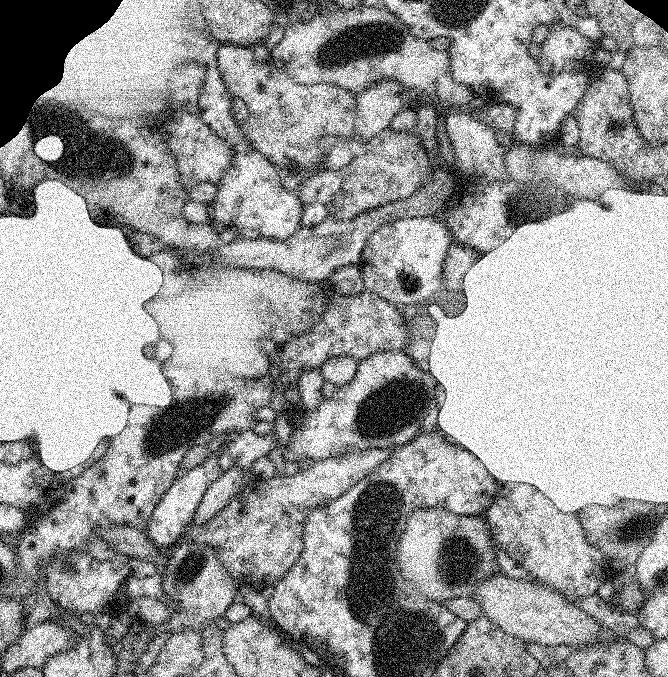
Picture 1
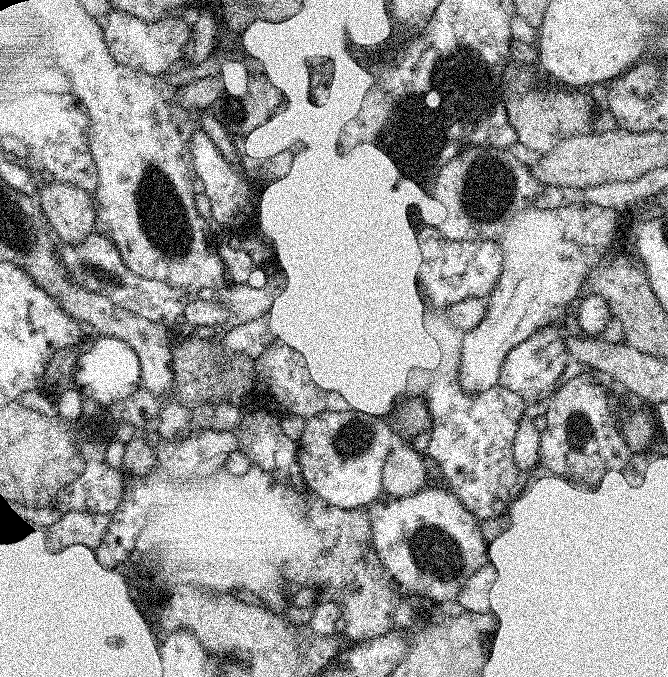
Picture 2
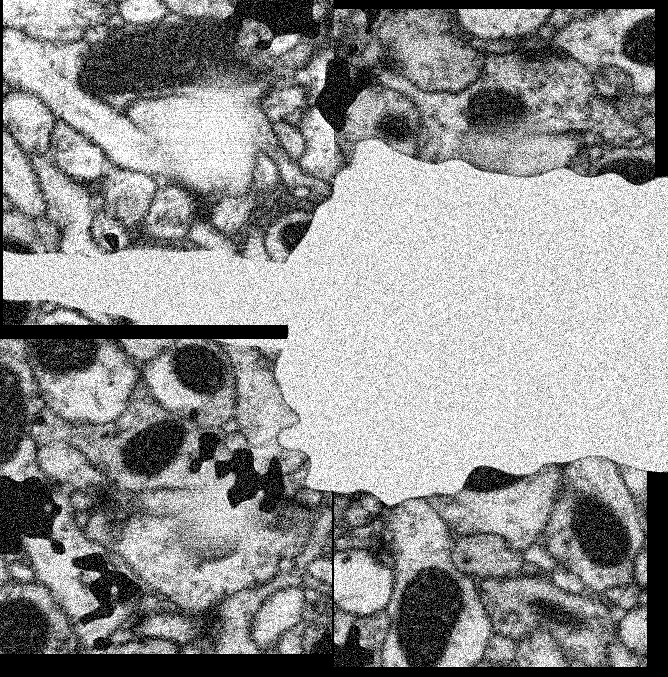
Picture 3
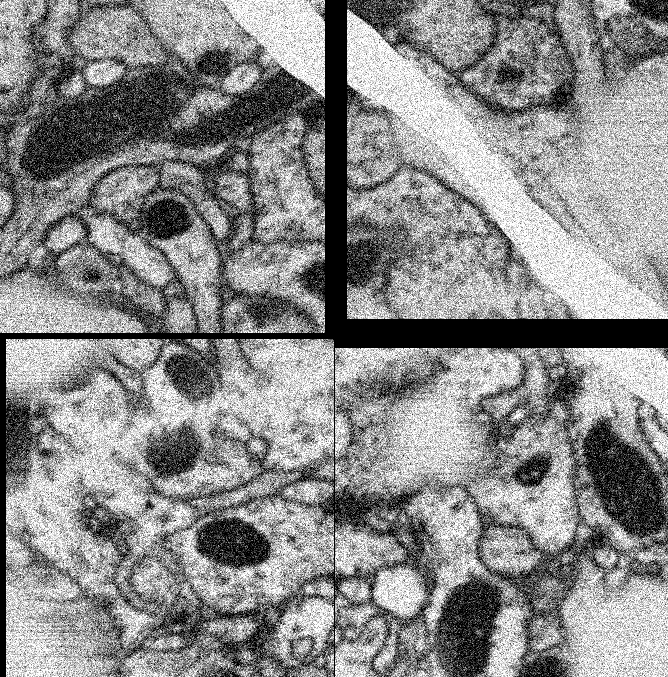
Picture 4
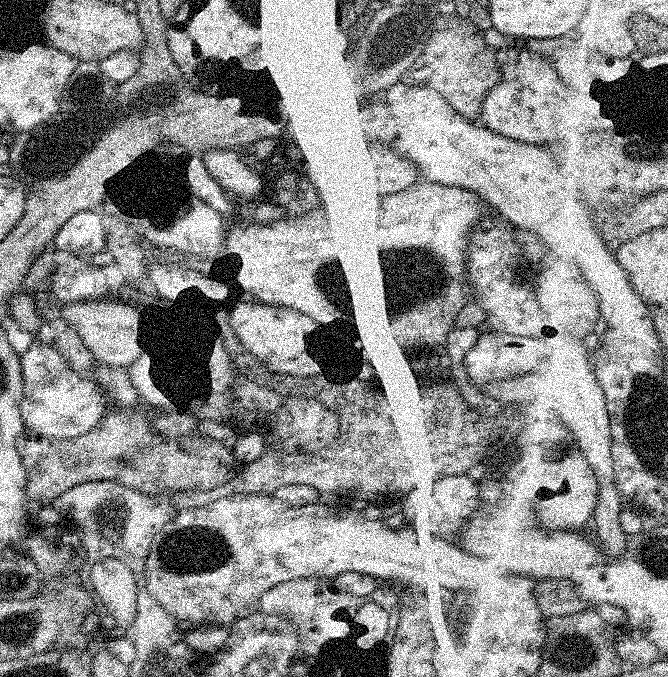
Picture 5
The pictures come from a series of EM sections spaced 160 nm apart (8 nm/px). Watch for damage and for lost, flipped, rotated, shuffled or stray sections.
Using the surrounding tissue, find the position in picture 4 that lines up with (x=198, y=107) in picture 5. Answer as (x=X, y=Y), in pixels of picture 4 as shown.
(x=195, y=109)

